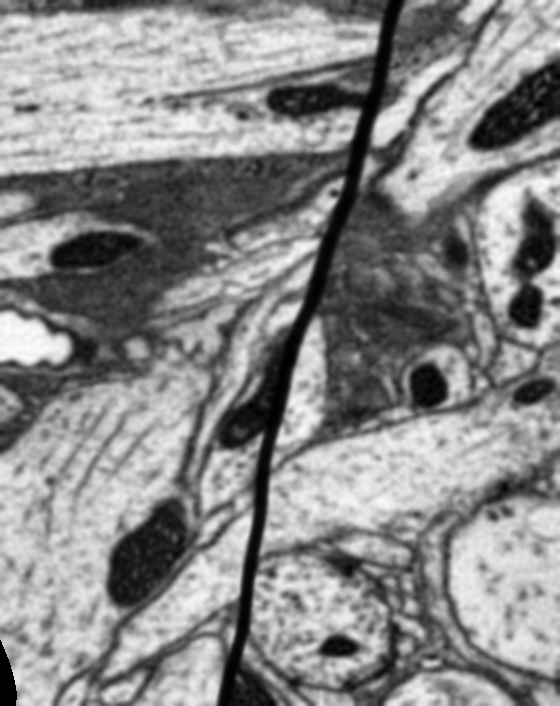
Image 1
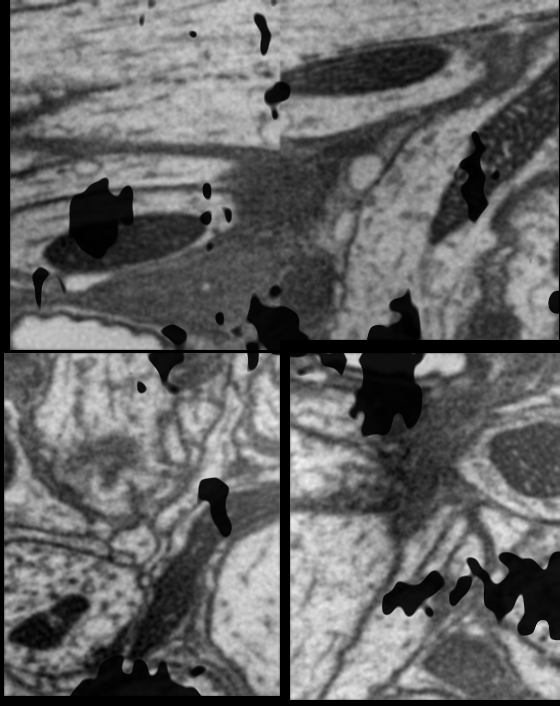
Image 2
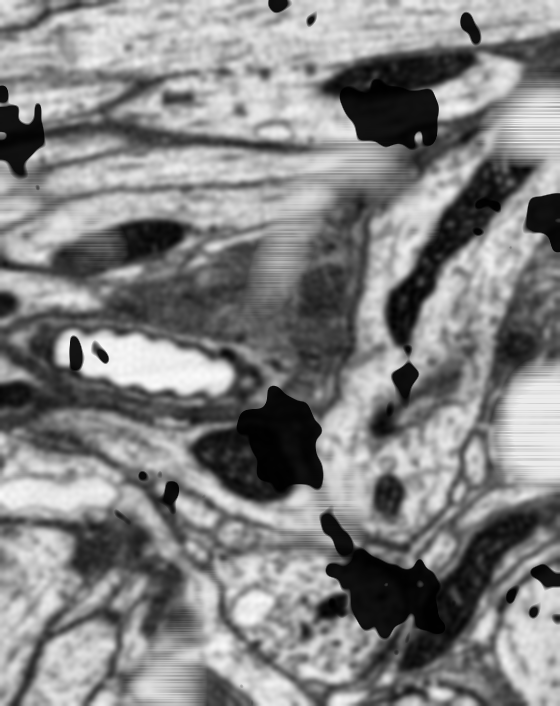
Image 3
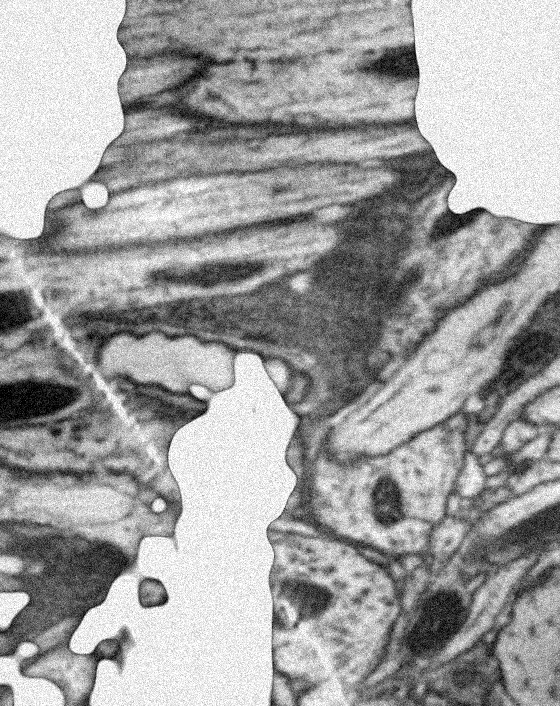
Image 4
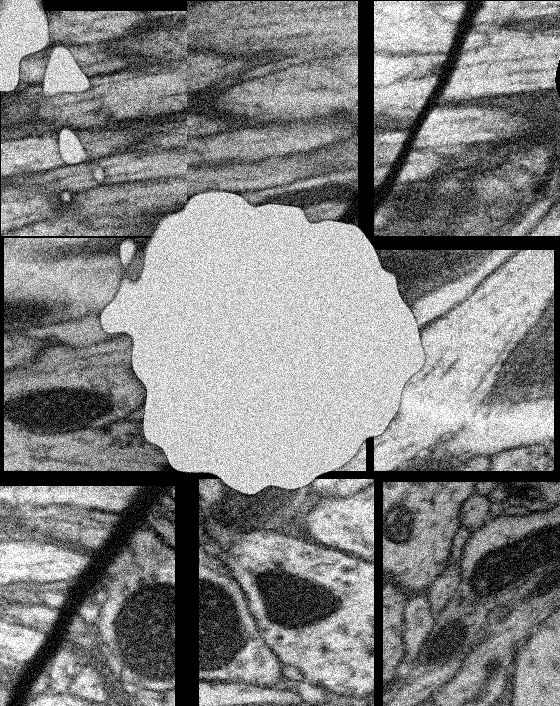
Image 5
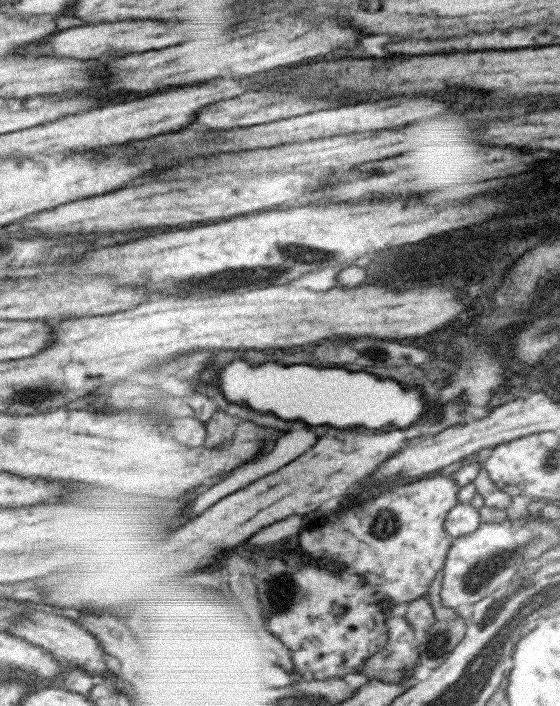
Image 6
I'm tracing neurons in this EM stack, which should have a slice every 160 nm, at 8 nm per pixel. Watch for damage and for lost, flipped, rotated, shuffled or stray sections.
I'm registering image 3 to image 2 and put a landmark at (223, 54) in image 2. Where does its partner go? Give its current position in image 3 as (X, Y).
(213, 58)

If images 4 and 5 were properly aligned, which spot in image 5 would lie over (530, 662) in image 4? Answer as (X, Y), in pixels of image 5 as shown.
(544, 676)

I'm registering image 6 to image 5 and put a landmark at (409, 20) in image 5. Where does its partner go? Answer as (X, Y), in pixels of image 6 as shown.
(409, 16)

